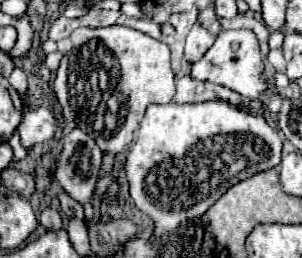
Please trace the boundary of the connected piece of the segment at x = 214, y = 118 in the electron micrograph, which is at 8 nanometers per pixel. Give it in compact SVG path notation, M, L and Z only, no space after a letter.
M224 101L148 105L124 169L134 205L154 221L158 233L176 229L184 219L202 217L232 185L280 163L282 139L278 131L266 123L260 101L250 105L260 115L240 111Z

